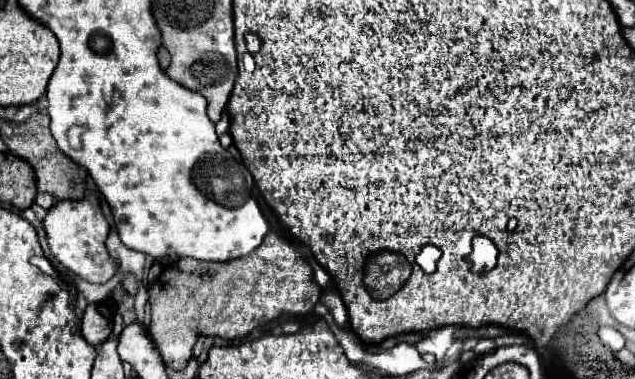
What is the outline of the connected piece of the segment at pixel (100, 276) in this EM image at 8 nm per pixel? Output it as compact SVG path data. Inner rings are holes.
M88 192L84 200L58 200L42 220L52 254L76 276L92 284L104 284L116 274L116 262L110 260L106 250L106 238L110 226L100 208L100 196Z

